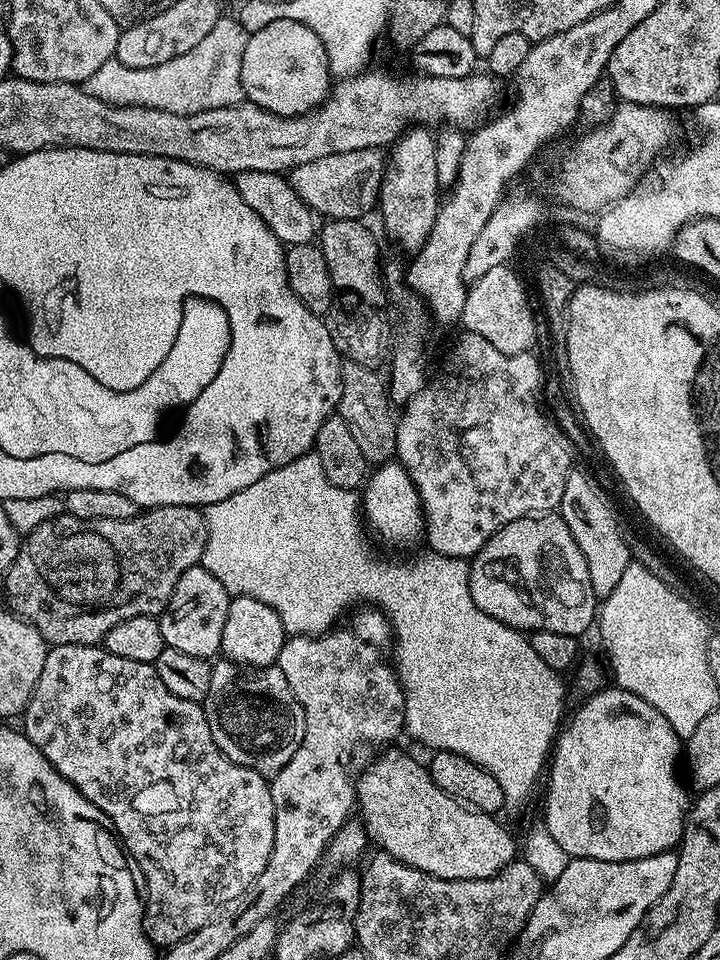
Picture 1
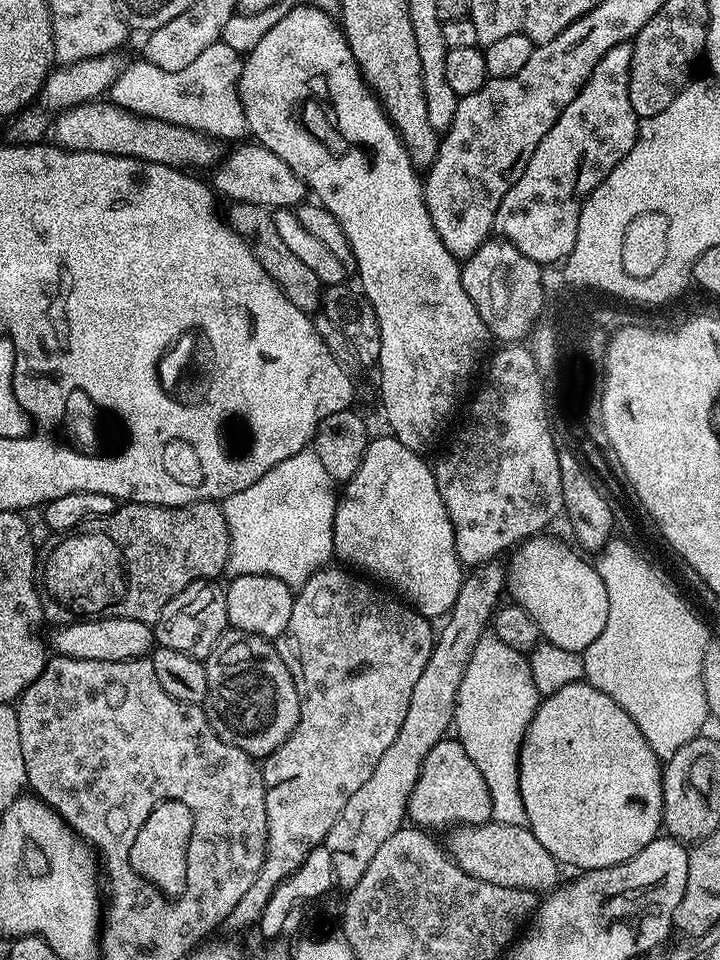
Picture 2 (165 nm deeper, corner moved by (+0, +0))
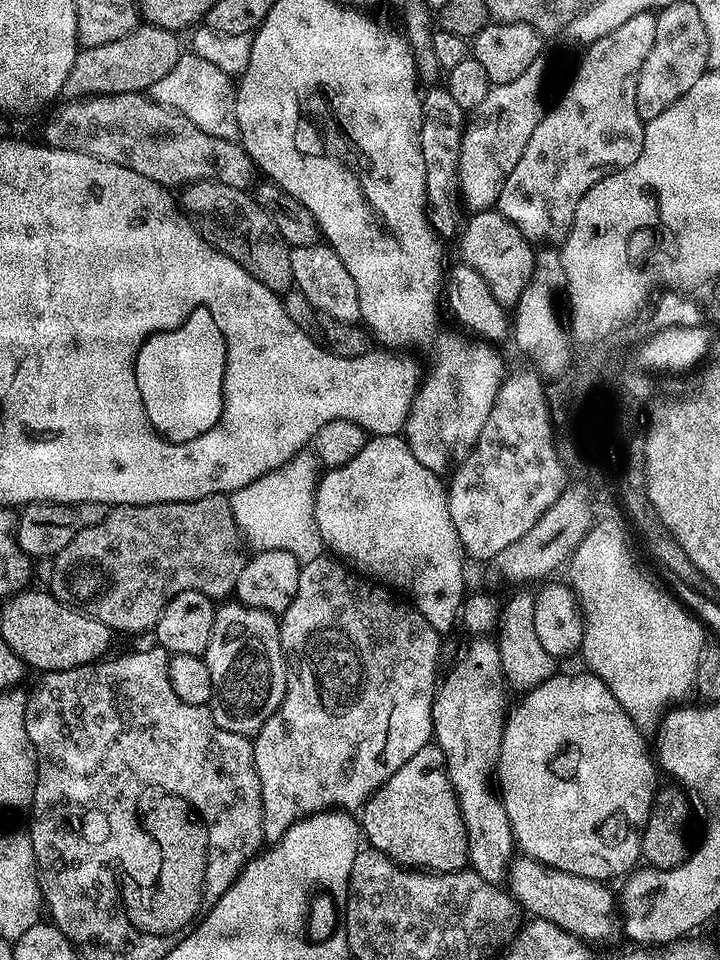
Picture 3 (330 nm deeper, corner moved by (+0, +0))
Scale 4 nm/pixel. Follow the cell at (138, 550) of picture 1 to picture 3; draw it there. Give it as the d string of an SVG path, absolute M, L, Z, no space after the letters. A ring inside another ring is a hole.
M227 495L207 496L197 500L179 500L165 504L121 504L105 511L102 522L82 530L61 552L52 564L50 591L57 600L92 616L113 633L148 632L156 627L162 610L178 594L194 590L220 602L236 590L238 574L246 563L245 541L232 513L232 502Z

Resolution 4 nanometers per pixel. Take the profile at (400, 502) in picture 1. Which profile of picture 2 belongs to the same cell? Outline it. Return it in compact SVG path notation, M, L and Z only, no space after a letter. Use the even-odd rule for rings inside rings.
M383 434L377 438L369 439L368 449L362 458L362 466L358 466L358 470L353 476L346 481L342 488L342 495L336 501L336 513L334 514L334 538L332 539L332 550L337 561L343 562L345 565L351 566L353 569L359 570L361 573L367 574L373 581L379 582L385 589L391 590L399 599L407 602L411 607L422 615L435 618L447 617L452 608L456 605L458 598L458 590L462 586L466 572L462 567L458 554L456 553L456 543L454 542L454 526L450 522L450 514L446 510L446 502L442 502L442 494L438 494L438 482L436 481L436 473L431 463L427 464L421 453L410 450L406 446L402 446L402 442L398 442L395 436L391 434Z

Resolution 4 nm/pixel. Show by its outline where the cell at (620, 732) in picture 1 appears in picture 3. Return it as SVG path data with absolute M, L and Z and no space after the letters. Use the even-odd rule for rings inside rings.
M581 670L577 676L554 675L548 681L542 682L536 689L525 691L519 698L521 700L517 702L516 709L513 712L511 709L507 713L504 722L504 733L502 734L500 757L496 763L494 773L494 780L498 785L498 795L506 806L506 814L510 818L512 835L519 851L525 856L532 856L551 868L557 868L575 876L585 876L591 880L612 882L615 876L620 876L619 878L627 877L637 867L636 859L638 861L641 859L640 843L642 842L642 834L652 809L652 799L656 797L658 791L658 783L656 784L658 768L654 763L654 756L650 751L649 742L647 744L644 741L647 740L645 733L640 732L638 726L634 726L630 714L626 714L626 710L622 710L618 698L614 698L614 694L610 694L607 686L587 670Z

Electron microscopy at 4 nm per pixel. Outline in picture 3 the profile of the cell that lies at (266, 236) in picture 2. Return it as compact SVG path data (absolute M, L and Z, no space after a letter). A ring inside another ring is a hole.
M195 180L183 189L182 207L200 230L206 243L222 254L234 258L266 290L277 294L292 292L294 270L290 270L290 245L278 234L276 221L268 215L260 201L245 189L226 186L217 180Z

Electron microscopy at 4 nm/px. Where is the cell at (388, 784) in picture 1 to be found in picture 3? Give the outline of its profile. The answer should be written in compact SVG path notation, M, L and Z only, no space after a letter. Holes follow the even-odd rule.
M520 854L511 861L506 884L517 905L523 911L525 908L529 917L554 922L571 936L578 936L585 942L600 940L612 932L614 892L608 889L611 887L607 883L551 868L532 856Z

